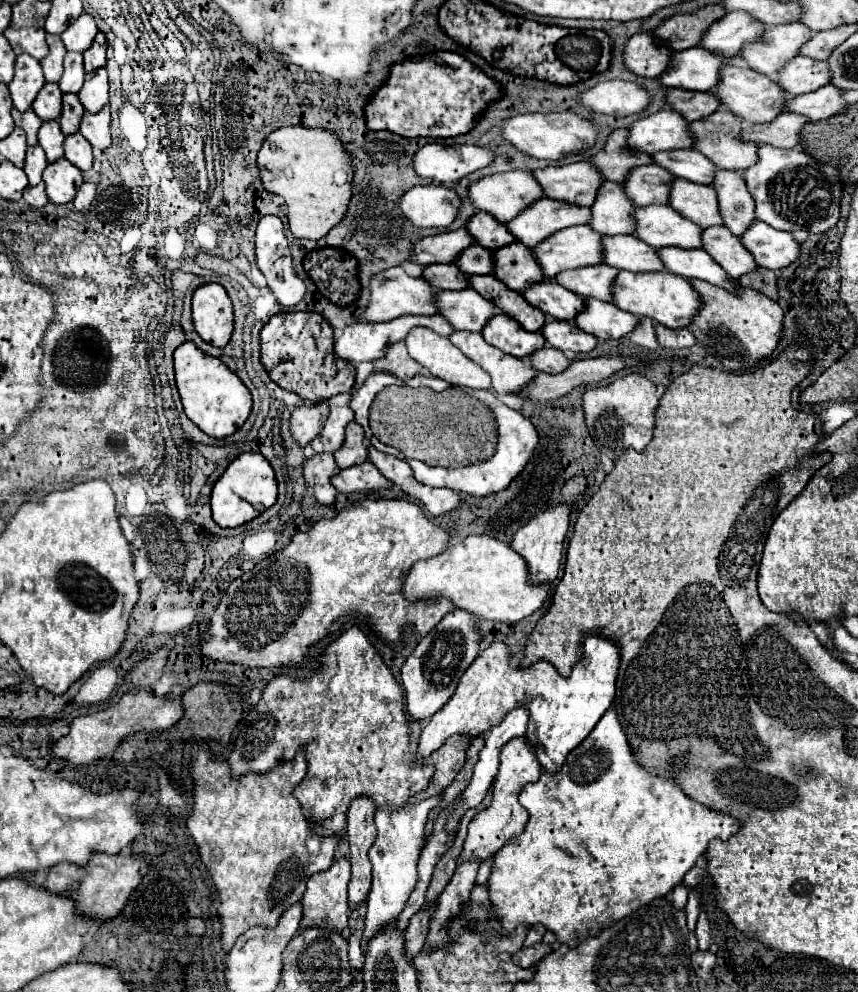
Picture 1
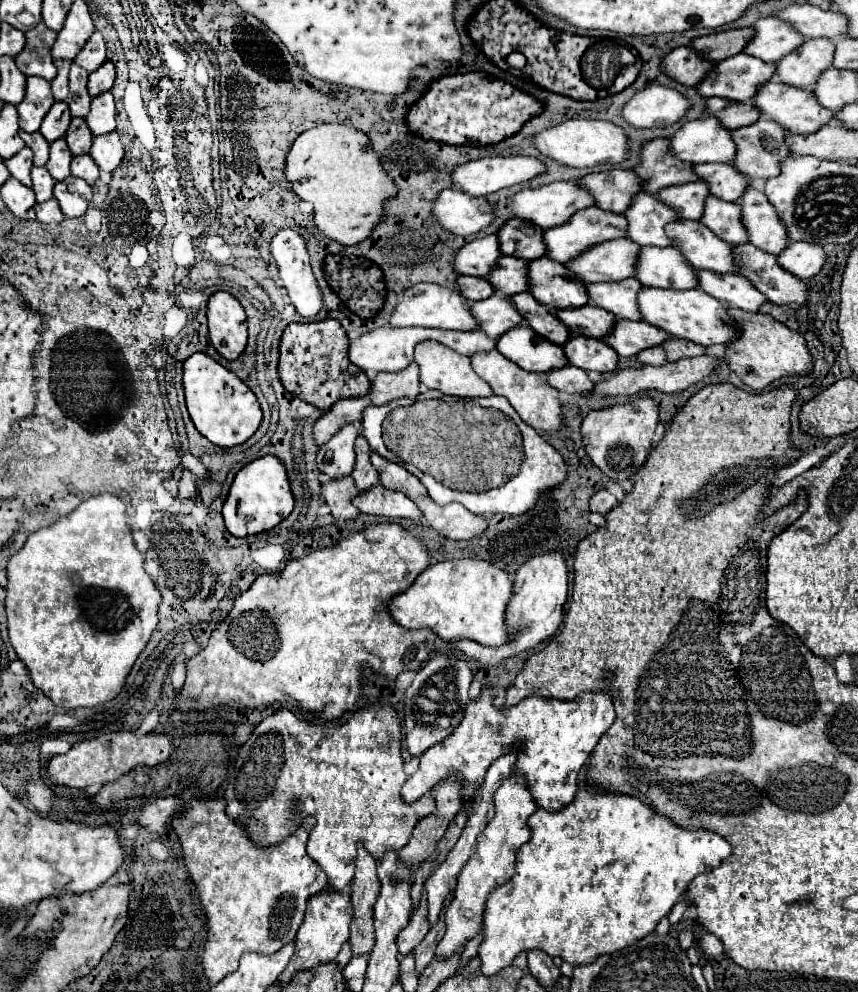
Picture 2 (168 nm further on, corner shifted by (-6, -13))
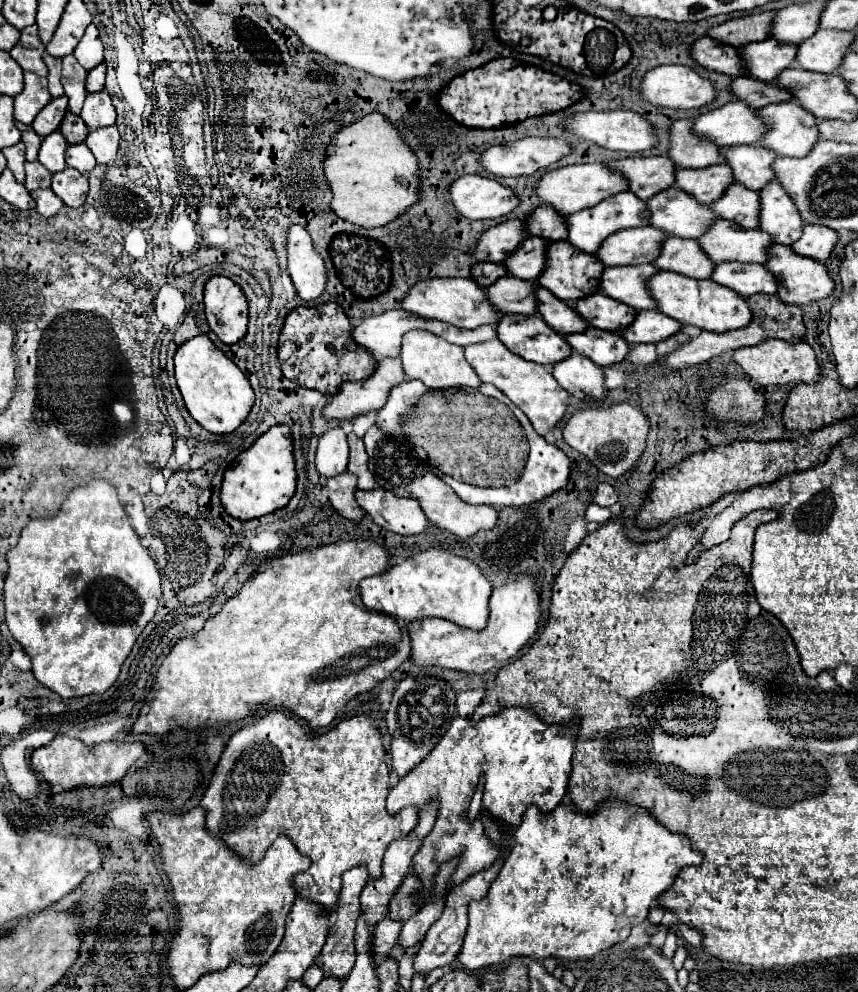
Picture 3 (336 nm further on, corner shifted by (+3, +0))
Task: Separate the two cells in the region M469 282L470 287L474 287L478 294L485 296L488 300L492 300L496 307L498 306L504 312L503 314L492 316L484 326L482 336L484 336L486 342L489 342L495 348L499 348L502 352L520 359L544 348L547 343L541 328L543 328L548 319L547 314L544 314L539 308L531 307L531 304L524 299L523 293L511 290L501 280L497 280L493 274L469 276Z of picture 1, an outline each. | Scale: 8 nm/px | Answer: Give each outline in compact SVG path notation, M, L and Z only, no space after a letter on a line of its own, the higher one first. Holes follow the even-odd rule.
M493 274L469 276L470 287L478 294L492 300L503 314L507 314L521 324L528 332L541 331L548 317L539 308L531 307L523 293L515 292L497 280Z
M507 314L492 316L484 326L482 336L495 348L520 359L534 354L547 344L542 331L528 332Z

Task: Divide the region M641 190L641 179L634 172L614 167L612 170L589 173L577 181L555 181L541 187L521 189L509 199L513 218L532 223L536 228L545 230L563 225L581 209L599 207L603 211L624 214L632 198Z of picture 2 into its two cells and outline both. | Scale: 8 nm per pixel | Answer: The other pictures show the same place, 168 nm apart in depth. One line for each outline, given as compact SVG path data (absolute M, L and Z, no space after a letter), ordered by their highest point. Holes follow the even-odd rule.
M614 167L612 170L589 173L578 179L577 185L593 197L595 207L624 214L632 198L641 190L641 179L634 172Z
M555 181L541 187L521 189L509 199L509 208L513 218L532 223L536 228L545 230L557 225L563 225L570 217L581 209L594 206L593 197L586 189L577 185L577 181Z

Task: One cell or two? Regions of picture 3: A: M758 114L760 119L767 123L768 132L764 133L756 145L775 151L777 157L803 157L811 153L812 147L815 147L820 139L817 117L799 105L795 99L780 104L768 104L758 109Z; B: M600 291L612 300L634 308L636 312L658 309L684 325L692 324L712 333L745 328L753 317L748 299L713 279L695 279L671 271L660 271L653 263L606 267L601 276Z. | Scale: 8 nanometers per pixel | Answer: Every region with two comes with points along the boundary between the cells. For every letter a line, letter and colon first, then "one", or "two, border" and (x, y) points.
A: one
B: two, border (660, 271), (647, 282), (648, 290), (656, 301), (657, 308)

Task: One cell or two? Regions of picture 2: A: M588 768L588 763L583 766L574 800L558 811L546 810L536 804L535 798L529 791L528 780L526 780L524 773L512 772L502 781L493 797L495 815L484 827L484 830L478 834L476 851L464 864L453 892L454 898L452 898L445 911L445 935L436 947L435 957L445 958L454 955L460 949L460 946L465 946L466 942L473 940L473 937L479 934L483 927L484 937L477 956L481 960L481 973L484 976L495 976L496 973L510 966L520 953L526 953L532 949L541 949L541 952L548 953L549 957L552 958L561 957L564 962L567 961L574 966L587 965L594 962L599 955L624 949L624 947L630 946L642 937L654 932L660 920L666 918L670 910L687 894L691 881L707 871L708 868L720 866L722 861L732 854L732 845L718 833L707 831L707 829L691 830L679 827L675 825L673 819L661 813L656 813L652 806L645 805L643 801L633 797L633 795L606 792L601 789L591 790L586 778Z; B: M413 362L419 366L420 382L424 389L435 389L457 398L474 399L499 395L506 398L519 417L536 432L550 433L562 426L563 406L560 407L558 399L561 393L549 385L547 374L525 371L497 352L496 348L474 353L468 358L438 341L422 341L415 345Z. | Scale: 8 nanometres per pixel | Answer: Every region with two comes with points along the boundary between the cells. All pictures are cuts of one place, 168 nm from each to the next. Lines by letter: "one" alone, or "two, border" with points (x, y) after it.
A: two, border (539, 806), (527, 818), (530, 836), (515, 854), (513, 875), (486, 897), (482, 926)
B: two, border (469, 358), (471, 368), (490, 387), (493, 393)

